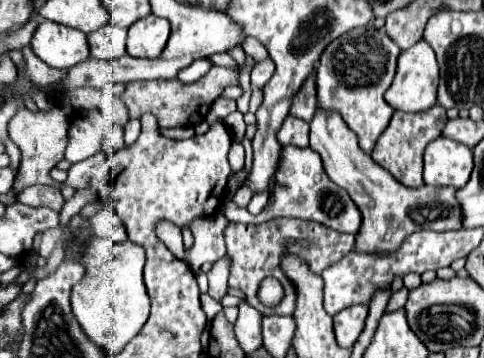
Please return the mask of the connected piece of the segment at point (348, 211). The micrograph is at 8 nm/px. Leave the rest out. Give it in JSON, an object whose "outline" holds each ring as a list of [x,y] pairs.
{"outline":[[[282,148],[282,160],[280,160],[280,172],[276,172],[276,192],[270,194],[270,202],[266,204],[264,212],[258,216],[252,216],[246,212],[246,208],[238,208],[232,200],[224,202],[224,214],[230,222],[242,222],[242,224],[260,224],[270,218],[278,216],[290,216],[290,218],[302,218],[312,220],[318,224],[324,224],[326,228],[356,234],[362,224],[362,214],[340,186],[330,184],[330,180],[324,176],[322,160],[312,148]]]}

